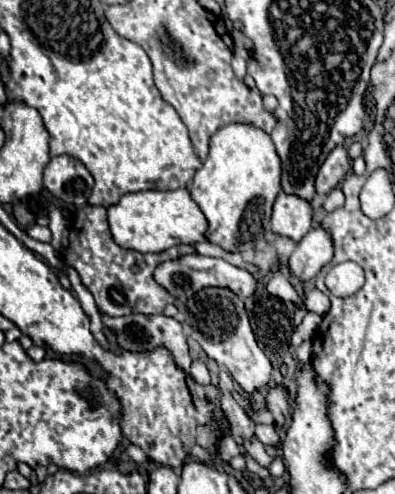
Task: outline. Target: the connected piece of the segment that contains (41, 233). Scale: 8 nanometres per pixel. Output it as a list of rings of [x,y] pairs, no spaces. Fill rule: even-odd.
[[[36,223],[30,225],[26,231],[28,231],[28,235],[30,235],[32,239],[42,241],[42,243],[50,243],[50,239],[52,239],[52,237],[50,237],[50,229],[48,229],[48,227],[40,227],[40,225],[36,225]]]

